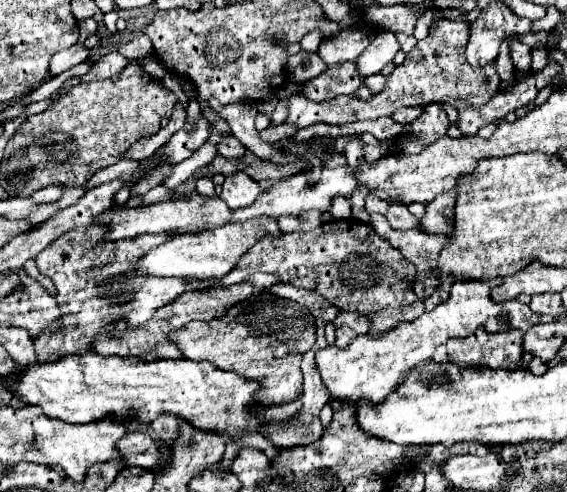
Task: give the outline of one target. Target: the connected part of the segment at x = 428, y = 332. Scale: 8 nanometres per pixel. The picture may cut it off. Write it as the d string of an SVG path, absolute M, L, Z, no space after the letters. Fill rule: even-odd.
M455 282L451 286L449 298L443 304L439 304L431 312L421 314L413 322L401 322L397 328L393 328L393 330L389 330L389 332L385 332L381 336L369 336L369 334L357 336L345 350L341 350L337 346L327 346L327 348L319 350L315 354L315 360L317 360L319 374L321 374L327 390L329 390L329 394L333 394L333 398L337 402L357 402L357 400L363 400L363 398L371 400L371 402L381 402L403 380L403 372L411 370L421 360L431 358L435 348L445 344L447 340L451 340L451 338L467 338L469 334L475 332L475 328L489 330L491 334L497 332L497 330L503 330L505 328L505 316L507 316L507 324L517 328L517 330L529 330L529 326L537 324L539 316L531 312L529 304L523 304L519 300L507 300L507 302L501 302L501 304L493 302L491 300L493 286L497 286L497 282Z

